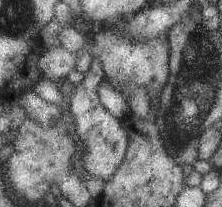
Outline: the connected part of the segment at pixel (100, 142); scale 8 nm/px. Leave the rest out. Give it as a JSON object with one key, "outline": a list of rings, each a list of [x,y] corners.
{"outline":[[[99,58],[95,59],[87,77],[83,81],[82,79],[75,80],[69,109],[75,119],[76,133],[86,146],[83,156],[80,156],[80,168],[87,177],[109,181],[117,173],[119,166],[125,159],[130,141],[128,131],[122,125],[123,120],[113,117],[101,105],[97,89],[101,87],[101,83],[105,79],[107,79],[107,67]]]}

